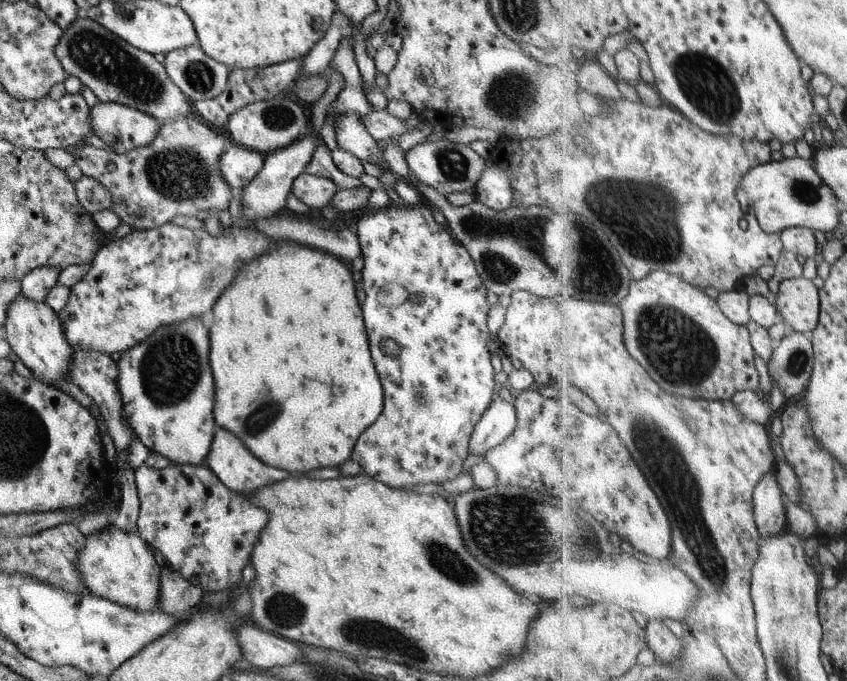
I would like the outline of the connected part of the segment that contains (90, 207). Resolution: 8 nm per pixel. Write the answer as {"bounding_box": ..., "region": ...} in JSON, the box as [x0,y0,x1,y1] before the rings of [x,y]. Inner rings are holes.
{"bounding_box":[73,175,111,215],"region":[[[82,175],[73,184],[73,191],[77,203],[89,215],[103,209],[109,209],[111,205],[111,197],[107,192],[107,188],[101,186],[93,178],[87,178],[87,176]]]}

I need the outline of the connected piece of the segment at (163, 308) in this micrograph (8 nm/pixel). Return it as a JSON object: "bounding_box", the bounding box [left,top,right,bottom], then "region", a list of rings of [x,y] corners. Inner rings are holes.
{"bounding_box":[57,223,278,355],"region":[[[173,223],[113,239],[96,250],[88,272],[69,287],[66,303],[57,313],[65,342],[73,351],[95,351],[102,355],[125,352],[145,340],[157,327],[209,312],[219,292],[231,282],[242,264],[278,244],[247,229],[213,237],[205,229],[190,230]]]}

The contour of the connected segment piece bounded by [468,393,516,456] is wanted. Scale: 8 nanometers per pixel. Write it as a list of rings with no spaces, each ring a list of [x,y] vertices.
[[[496,393],[492,395],[489,406],[475,423],[468,442],[468,454],[483,456],[486,450],[499,444],[509,436],[516,425],[514,406],[502,400]]]

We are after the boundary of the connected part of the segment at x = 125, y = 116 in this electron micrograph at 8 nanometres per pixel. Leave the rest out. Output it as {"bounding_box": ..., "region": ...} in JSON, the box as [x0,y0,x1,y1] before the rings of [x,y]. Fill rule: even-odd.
{"bounding_box":[88,103,159,155],"region":[[[95,103],[88,112],[91,134],[95,134],[108,151],[122,155],[144,147],[155,138],[159,123],[140,110],[119,103]]]}

